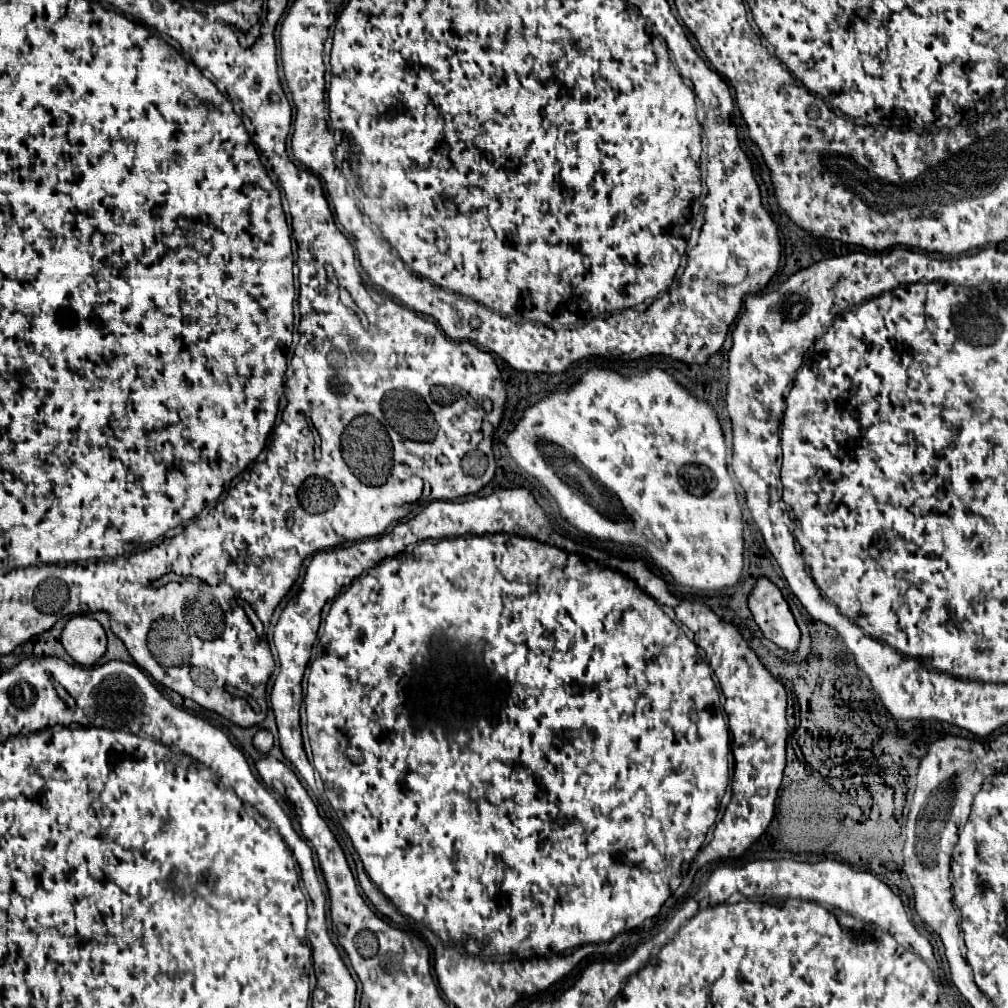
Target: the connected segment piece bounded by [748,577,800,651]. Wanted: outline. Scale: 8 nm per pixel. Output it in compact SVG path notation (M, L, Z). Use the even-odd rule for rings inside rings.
M758 577L754 589L748 595L748 607L762 629L762 633L782 649L796 649L800 641L800 629L790 613L780 589L766 577Z

